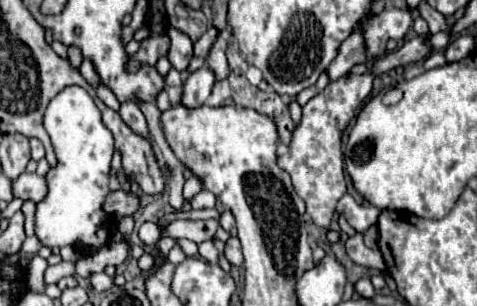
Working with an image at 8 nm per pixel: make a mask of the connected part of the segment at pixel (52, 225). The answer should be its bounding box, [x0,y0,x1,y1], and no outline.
[35,85,113,253]

